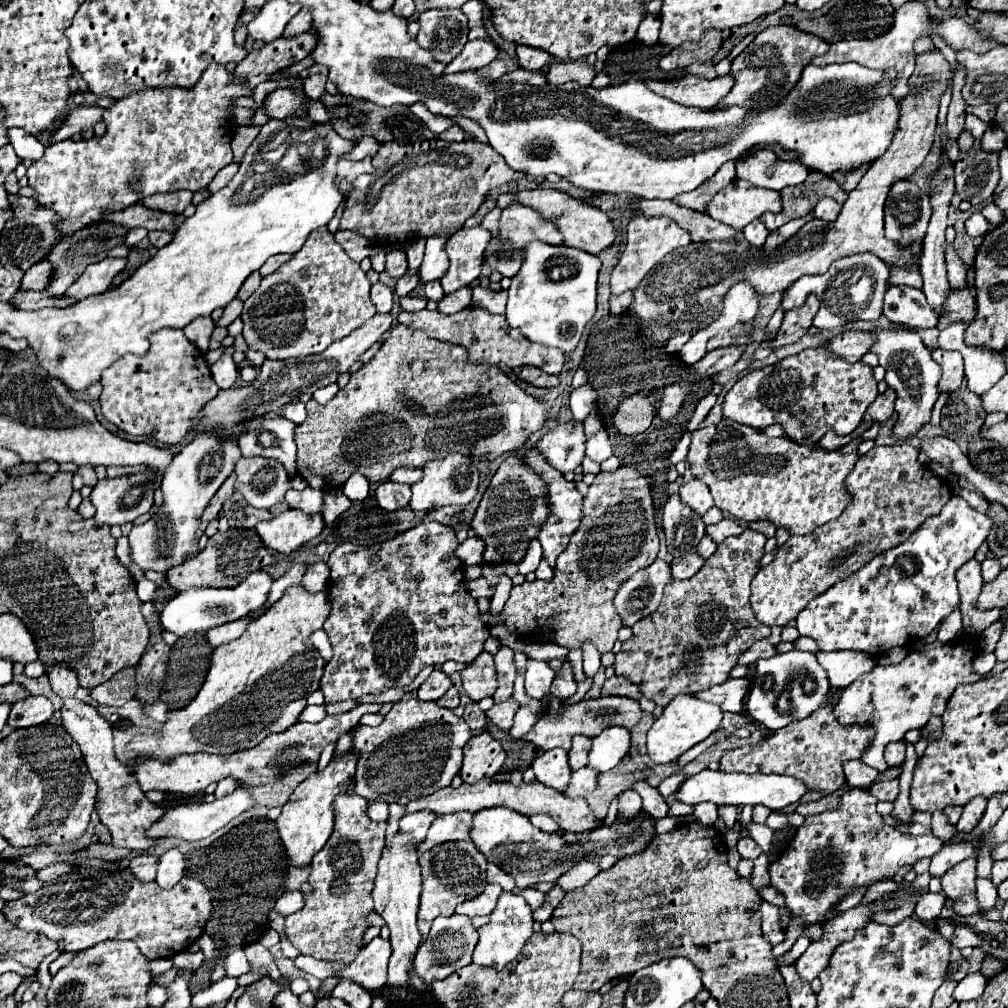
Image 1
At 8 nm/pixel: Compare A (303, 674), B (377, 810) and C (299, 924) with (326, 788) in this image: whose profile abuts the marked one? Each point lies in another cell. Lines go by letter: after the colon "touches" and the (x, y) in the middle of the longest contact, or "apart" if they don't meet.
A: apart
B: apart
C: touches (332, 828)

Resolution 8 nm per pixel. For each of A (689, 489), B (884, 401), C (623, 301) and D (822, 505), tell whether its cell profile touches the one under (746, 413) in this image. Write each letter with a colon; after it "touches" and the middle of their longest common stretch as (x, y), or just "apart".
A: apart
B: touches (869, 405)
C: apart
D: touches (743, 423)

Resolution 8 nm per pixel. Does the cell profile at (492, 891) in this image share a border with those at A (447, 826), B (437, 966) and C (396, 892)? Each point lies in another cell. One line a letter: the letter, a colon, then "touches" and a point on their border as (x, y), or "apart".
A: apart
B: touches (463, 914)
C: apart

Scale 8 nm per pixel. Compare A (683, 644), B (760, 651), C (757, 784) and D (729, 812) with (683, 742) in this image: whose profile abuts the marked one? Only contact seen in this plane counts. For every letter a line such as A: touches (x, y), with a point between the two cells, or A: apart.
A: touches (677, 695)
B: apart
C: apart
D: apart

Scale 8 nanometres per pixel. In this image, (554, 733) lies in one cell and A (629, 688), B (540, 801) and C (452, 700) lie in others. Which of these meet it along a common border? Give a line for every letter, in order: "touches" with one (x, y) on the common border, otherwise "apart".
A: touches (620, 696)
B: apart
C: apart

